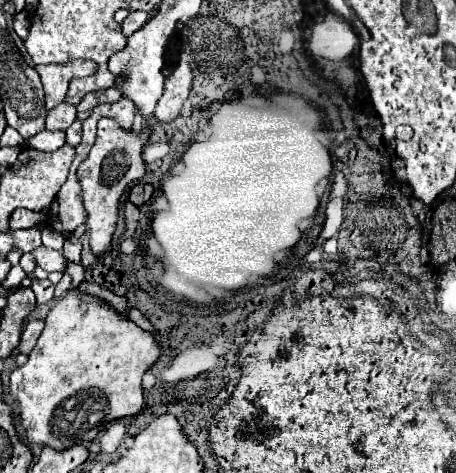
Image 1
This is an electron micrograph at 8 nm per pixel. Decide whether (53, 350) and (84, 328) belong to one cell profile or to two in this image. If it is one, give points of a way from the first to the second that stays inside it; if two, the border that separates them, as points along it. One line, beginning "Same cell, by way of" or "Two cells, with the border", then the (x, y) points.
Same cell, by way of (69, 340)

